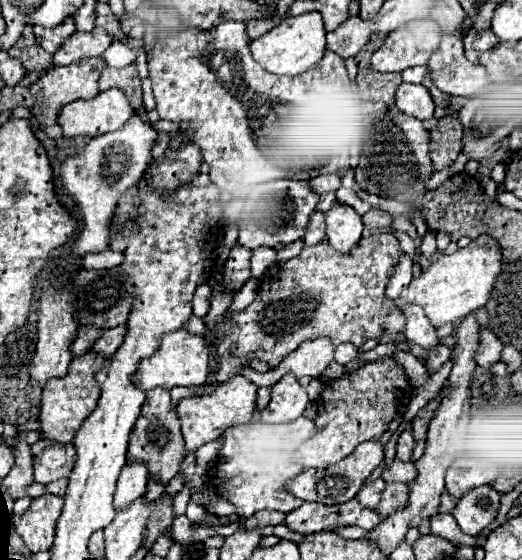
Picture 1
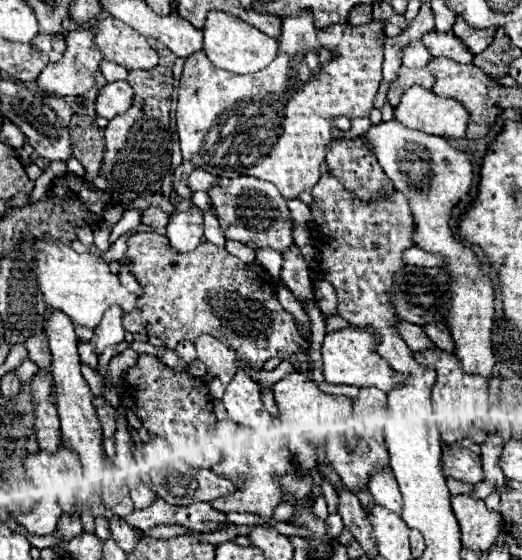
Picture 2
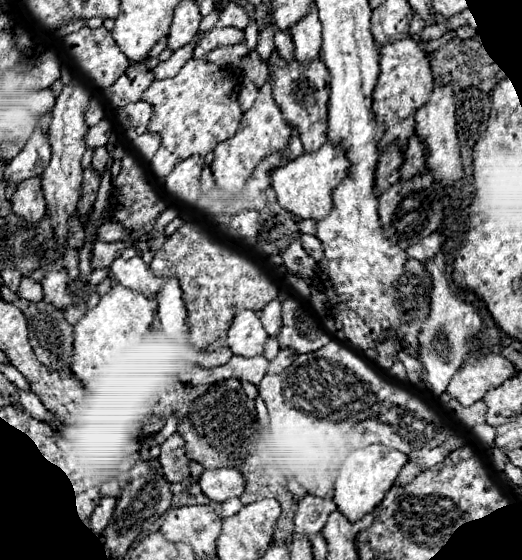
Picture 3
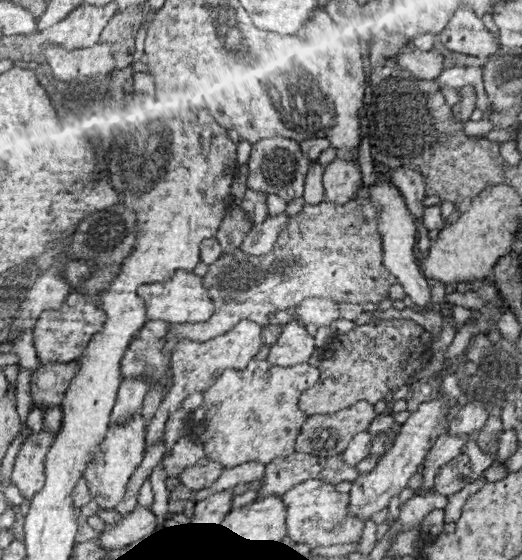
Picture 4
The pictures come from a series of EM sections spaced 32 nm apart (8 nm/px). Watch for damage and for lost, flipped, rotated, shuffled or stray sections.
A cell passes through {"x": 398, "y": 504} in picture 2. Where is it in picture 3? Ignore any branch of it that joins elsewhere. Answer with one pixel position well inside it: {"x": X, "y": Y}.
{"x": 306, "y": 33}

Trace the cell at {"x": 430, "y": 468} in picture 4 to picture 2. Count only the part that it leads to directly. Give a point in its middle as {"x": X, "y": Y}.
{"x": 63, "y": 472}

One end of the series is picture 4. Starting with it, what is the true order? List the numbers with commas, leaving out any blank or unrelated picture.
4, 3, 1, 2

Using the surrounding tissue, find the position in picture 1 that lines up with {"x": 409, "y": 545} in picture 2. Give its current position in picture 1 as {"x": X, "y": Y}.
{"x": 104, "y": 544}

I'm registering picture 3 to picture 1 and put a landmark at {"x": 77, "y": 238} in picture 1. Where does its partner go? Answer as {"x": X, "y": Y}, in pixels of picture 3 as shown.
{"x": 450, "y": 260}

